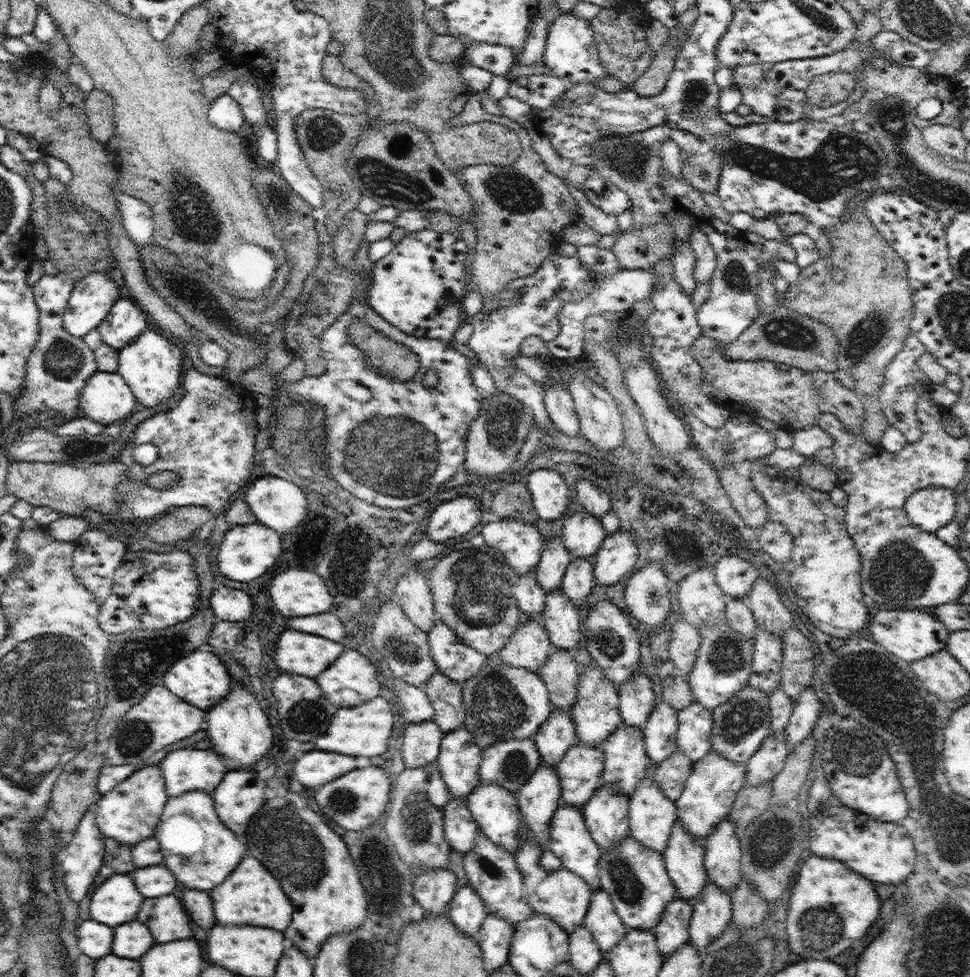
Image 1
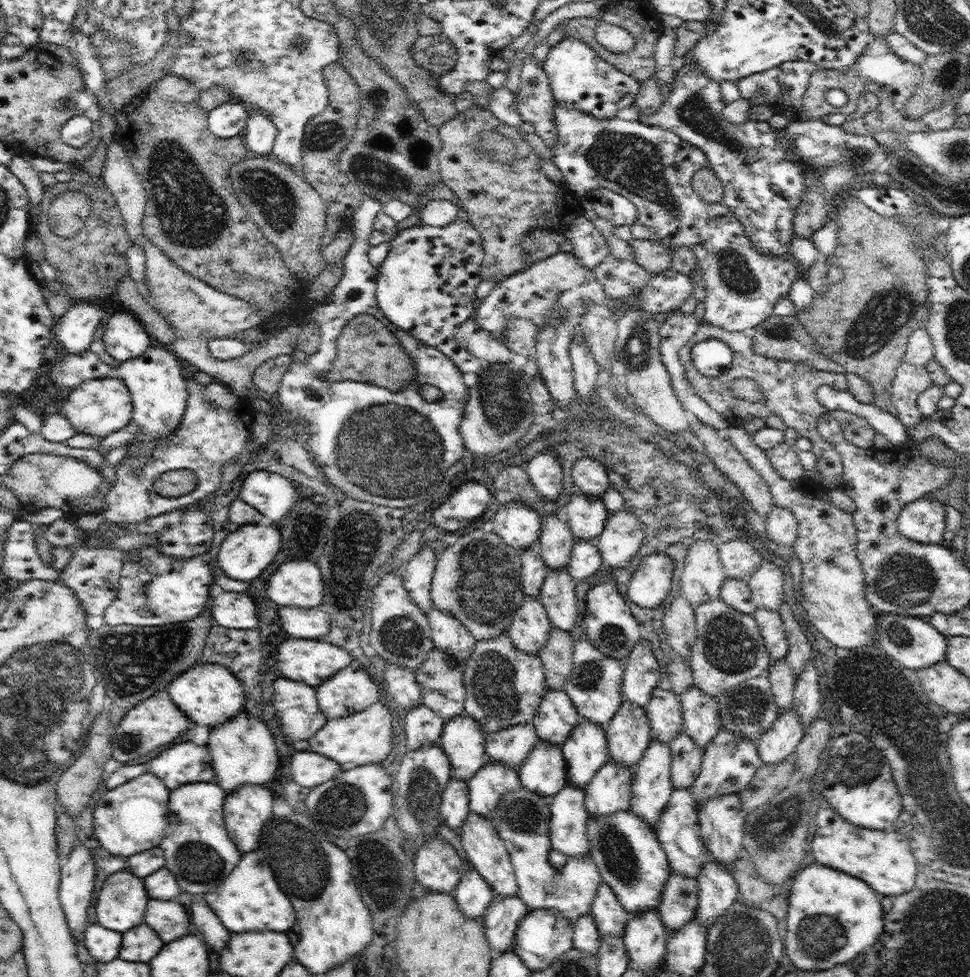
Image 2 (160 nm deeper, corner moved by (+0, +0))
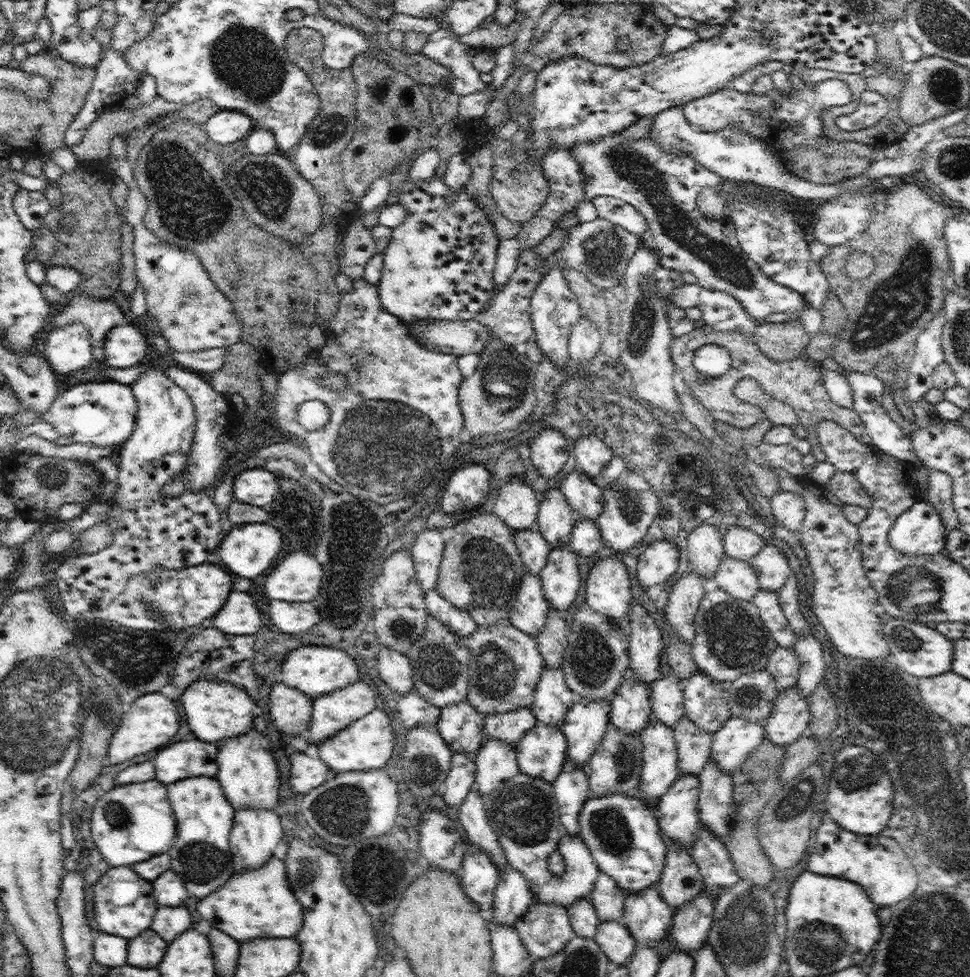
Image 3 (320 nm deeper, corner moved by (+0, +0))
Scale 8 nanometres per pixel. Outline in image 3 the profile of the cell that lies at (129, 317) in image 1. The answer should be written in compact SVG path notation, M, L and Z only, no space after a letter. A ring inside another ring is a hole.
M120 324L107 334L102 361L114 368L133 367L147 361L152 356L151 350L143 328Z

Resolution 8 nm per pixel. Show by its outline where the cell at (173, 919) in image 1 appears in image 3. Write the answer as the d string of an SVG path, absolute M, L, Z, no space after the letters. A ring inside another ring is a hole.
M159 906L152 922L152 930L160 934L166 942L172 942L190 926L192 926L192 916L182 906Z

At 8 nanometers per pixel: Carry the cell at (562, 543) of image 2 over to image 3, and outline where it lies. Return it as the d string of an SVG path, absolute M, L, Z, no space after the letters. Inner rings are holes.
M548 488L544 500L539 502L536 527L551 548L568 543L578 522L573 512L573 508L558 488Z

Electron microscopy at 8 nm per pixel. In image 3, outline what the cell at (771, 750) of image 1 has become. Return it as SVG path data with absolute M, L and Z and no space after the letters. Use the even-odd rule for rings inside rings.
M798 687L779 692L769 717L765 718L765 736L774 746L788 746L798 742L807 732L811 719L810 703L801 697Z

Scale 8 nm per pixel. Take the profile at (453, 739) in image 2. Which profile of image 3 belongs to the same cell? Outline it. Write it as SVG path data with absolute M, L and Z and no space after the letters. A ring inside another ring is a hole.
M468 700L440 709L436 727L453 753L474 756L484 746L482 716Z

